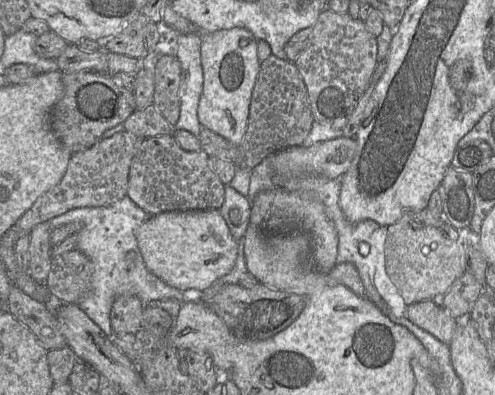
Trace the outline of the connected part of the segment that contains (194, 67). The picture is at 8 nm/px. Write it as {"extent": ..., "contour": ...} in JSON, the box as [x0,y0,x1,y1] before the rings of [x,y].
{"extent":[173,34,203,138],"contour":[[[178,34],[176,58],[181,65],[179,86],[180,115],[173,129],[186,130],[199,138],[201,124],[197,110],[203,90],[201,38],[199,34]]]}

